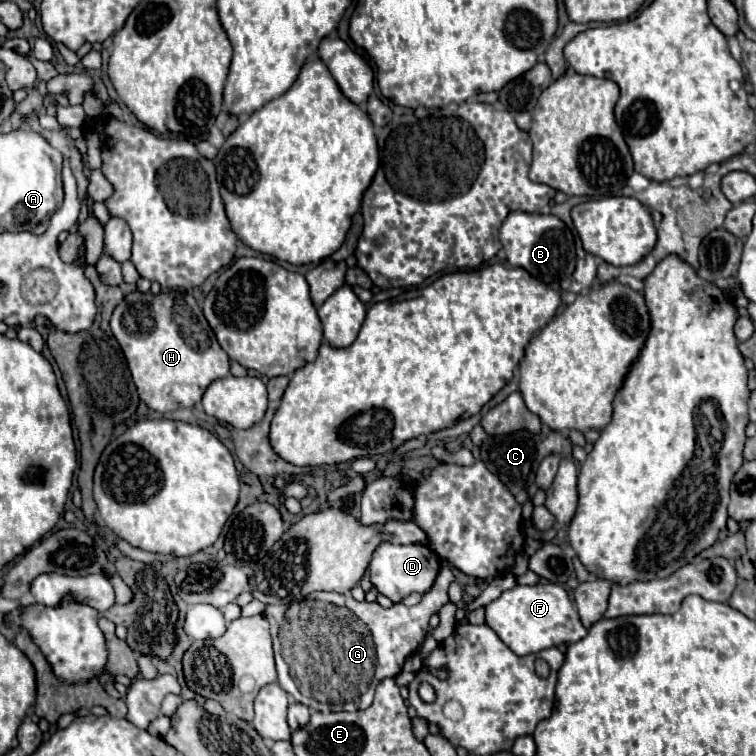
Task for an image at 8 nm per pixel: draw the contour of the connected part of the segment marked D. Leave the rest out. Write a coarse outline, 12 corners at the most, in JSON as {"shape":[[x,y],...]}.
{"shape":[[380,544],[370,580],[400,602],[426,594],[440,558],[424,544]]}

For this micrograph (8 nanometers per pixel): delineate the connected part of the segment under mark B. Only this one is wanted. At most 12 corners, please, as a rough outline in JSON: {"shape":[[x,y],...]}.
{"shape":[[510,212],[510,266],[558,286],[576,266],[574,236],[552,214]]}

